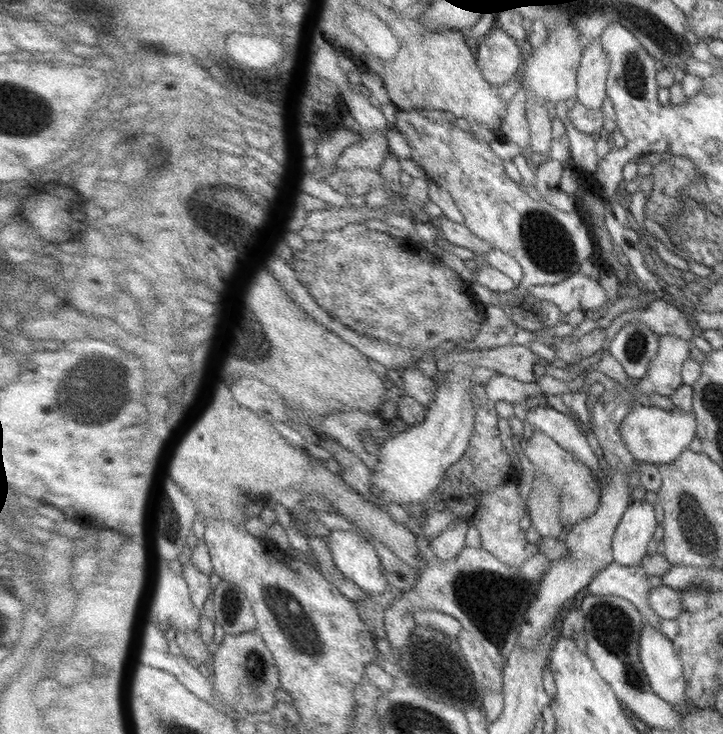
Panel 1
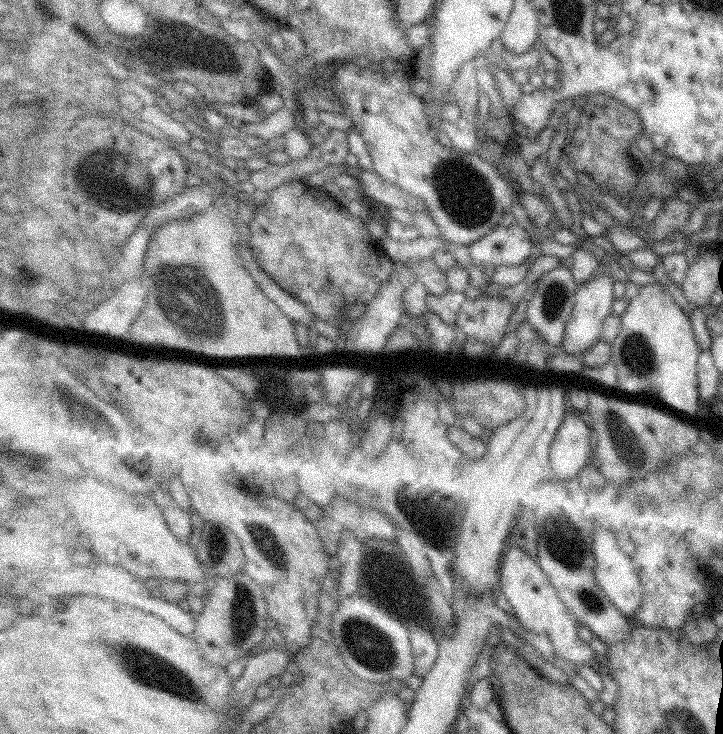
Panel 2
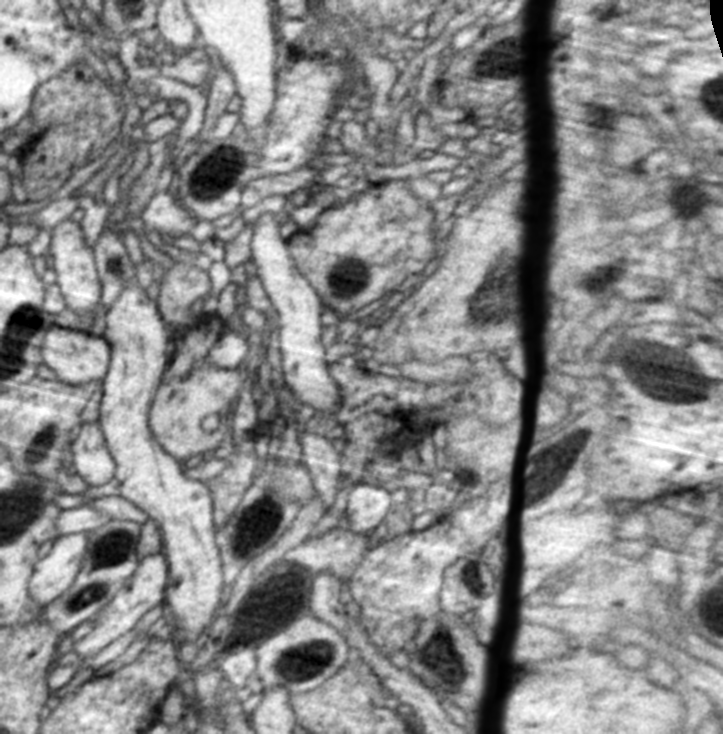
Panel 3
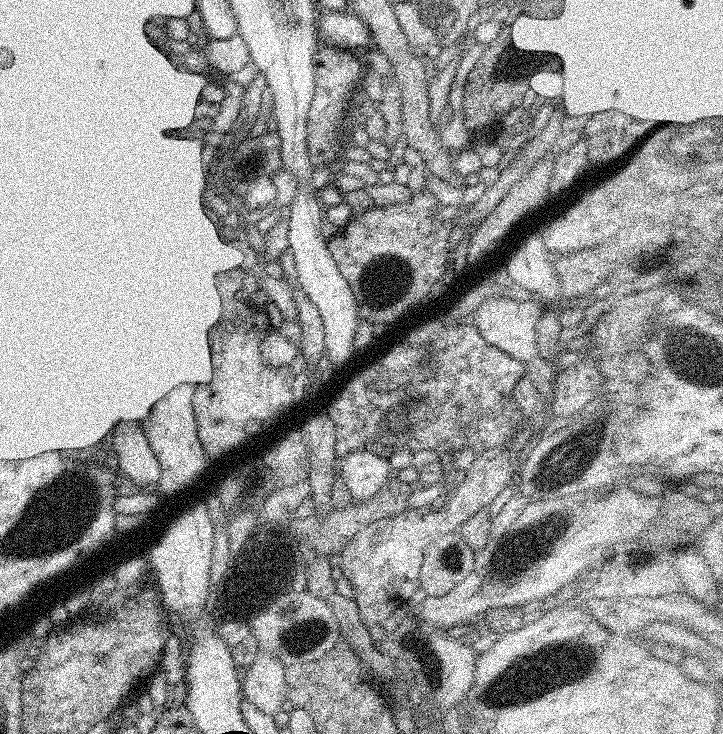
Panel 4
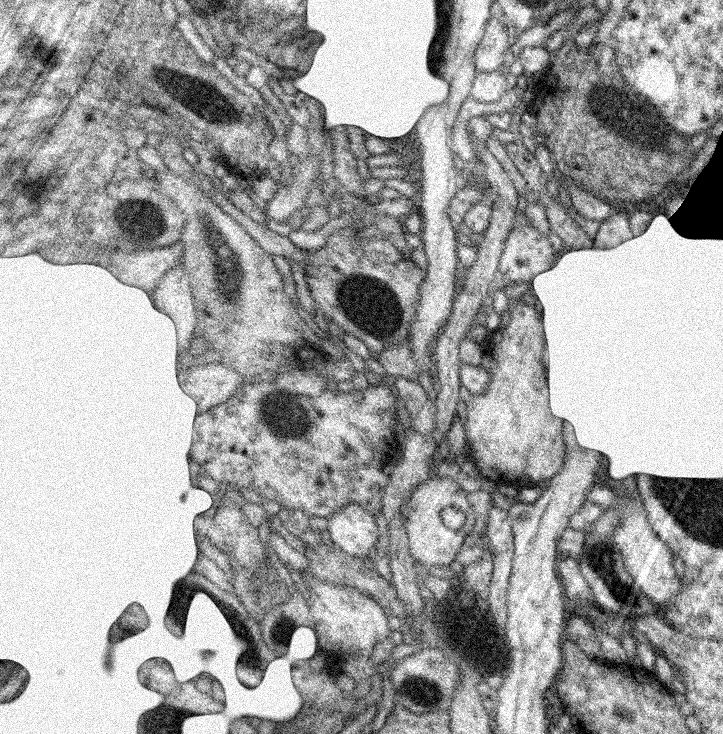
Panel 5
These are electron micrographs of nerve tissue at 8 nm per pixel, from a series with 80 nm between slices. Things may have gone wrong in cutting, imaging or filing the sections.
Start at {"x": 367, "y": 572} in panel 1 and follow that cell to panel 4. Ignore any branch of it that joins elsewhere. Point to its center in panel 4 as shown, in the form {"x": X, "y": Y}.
{"x": 363, "y": 472}

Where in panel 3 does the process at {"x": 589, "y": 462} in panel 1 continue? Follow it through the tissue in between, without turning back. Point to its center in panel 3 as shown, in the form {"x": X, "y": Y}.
{"x": 229, "y": 350}

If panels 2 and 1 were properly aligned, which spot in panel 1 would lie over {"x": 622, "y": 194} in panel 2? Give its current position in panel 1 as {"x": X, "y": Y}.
{"x": 694, "y": 248}

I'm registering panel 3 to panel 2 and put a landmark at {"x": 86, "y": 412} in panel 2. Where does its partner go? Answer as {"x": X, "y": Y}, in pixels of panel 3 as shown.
{"x": 551, "y": 455}

